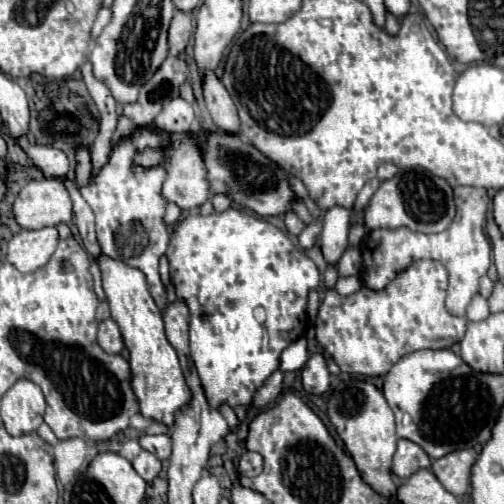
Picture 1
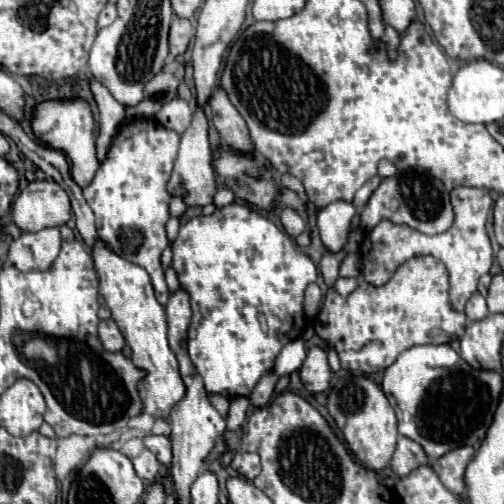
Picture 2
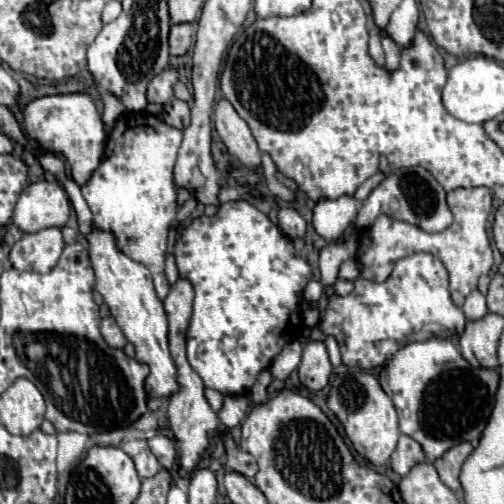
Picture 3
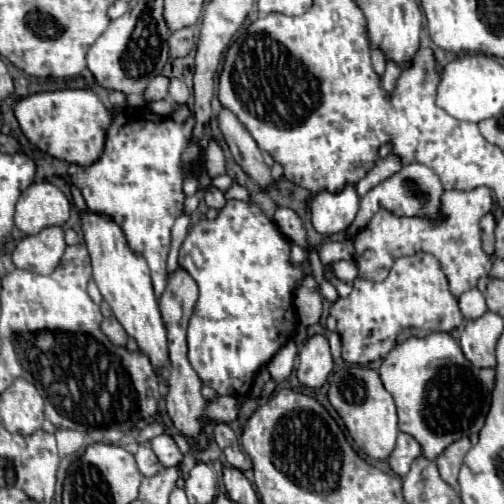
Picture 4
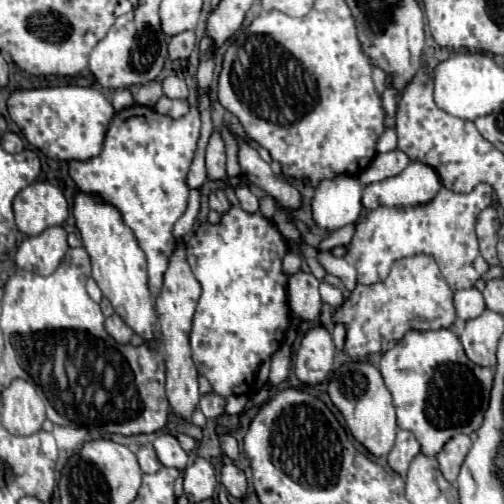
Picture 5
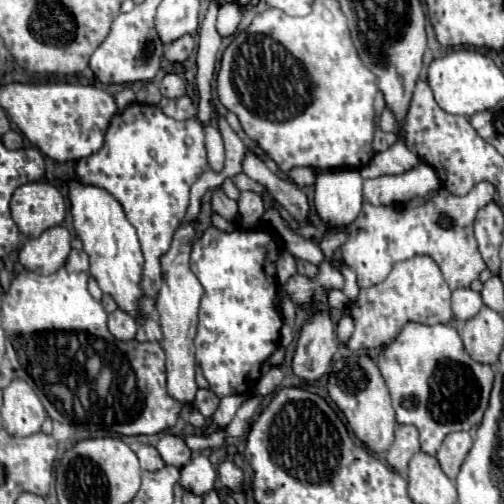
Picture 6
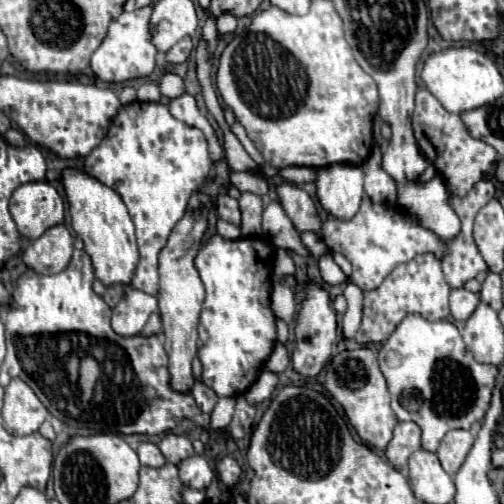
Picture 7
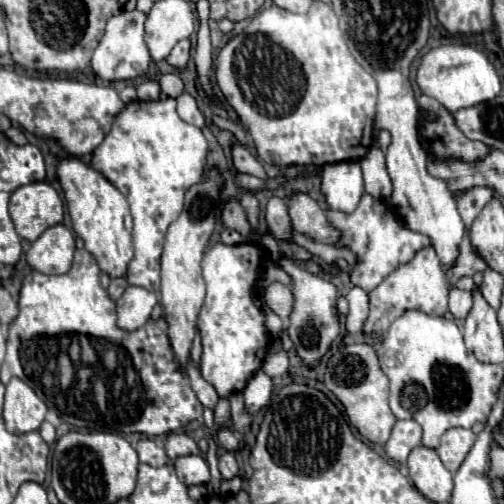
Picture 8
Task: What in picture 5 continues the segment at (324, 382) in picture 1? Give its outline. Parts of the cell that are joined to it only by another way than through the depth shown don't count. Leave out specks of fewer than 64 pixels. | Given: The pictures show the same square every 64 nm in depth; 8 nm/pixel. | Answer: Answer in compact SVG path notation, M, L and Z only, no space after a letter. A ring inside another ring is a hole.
M312 328L304 338L302 346L296 352L294 372L304 384L316 386L326 380L334 364L334 342L332 334L324 328Z

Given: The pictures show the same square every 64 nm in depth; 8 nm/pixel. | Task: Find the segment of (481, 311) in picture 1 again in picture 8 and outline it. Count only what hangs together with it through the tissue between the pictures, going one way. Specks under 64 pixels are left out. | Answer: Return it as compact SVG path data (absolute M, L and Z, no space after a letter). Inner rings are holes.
M460 288L450 290L450 312L456 320L464 320L472 310L472 294Z

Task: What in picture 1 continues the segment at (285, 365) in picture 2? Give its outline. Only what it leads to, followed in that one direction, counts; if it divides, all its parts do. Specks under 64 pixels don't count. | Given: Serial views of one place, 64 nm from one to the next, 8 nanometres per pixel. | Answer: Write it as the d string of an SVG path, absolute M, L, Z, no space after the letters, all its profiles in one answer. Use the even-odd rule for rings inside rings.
M300 338L292 342L280 356L280 370L284 372L296 372L302 370L308 360L308 348L306 348L306 338Z

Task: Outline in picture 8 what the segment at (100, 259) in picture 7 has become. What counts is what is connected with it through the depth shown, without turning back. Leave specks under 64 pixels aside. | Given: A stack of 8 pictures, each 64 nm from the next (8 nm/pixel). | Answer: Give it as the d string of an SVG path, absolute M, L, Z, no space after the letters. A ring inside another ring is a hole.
M68 158L58 164L58 180L64 190L74 232L84 240L84 248L96 258L100 272L110 278L124 278L134 256L132 218L126 198L100 172L82 164L78 158Z

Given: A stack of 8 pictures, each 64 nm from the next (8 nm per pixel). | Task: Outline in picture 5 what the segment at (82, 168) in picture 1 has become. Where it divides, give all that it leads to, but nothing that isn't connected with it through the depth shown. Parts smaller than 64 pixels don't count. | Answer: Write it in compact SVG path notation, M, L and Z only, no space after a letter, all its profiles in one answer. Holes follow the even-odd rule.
M56 86L40 90L16 90L8 98L10 118L18 124L24 138L54 160L90 160L98 156L104 144L114 108L96 88Z

